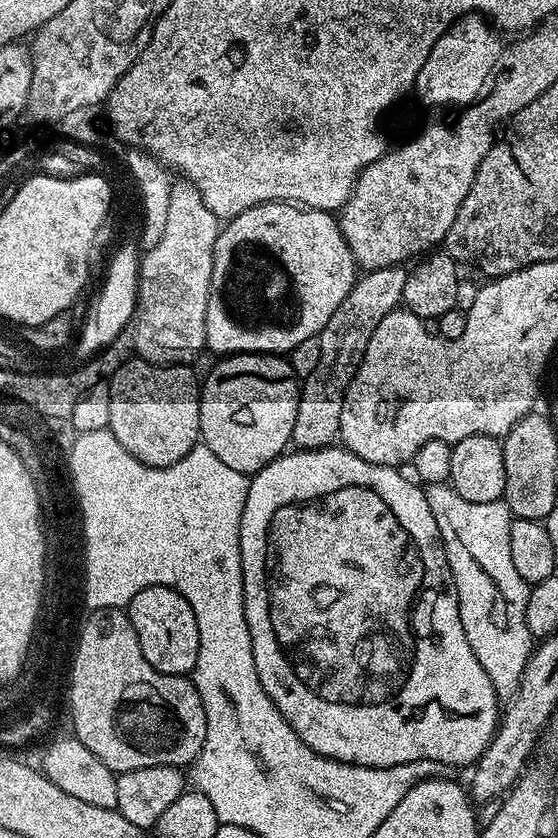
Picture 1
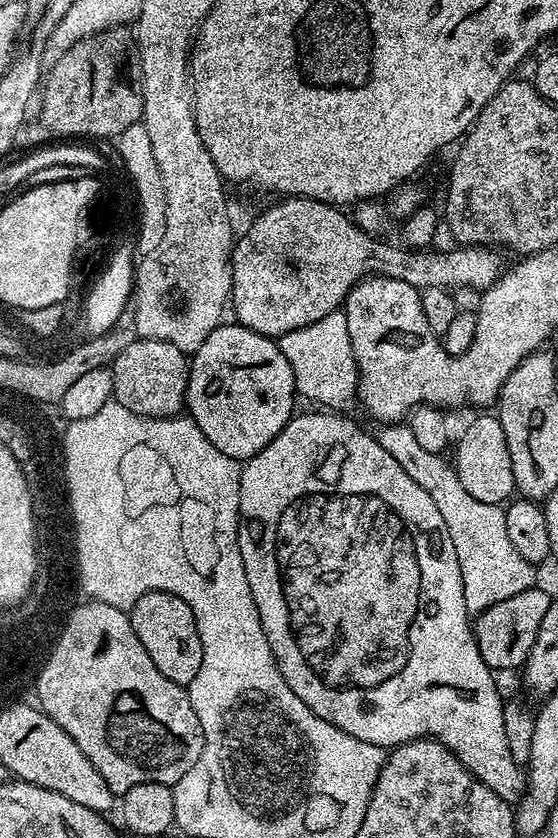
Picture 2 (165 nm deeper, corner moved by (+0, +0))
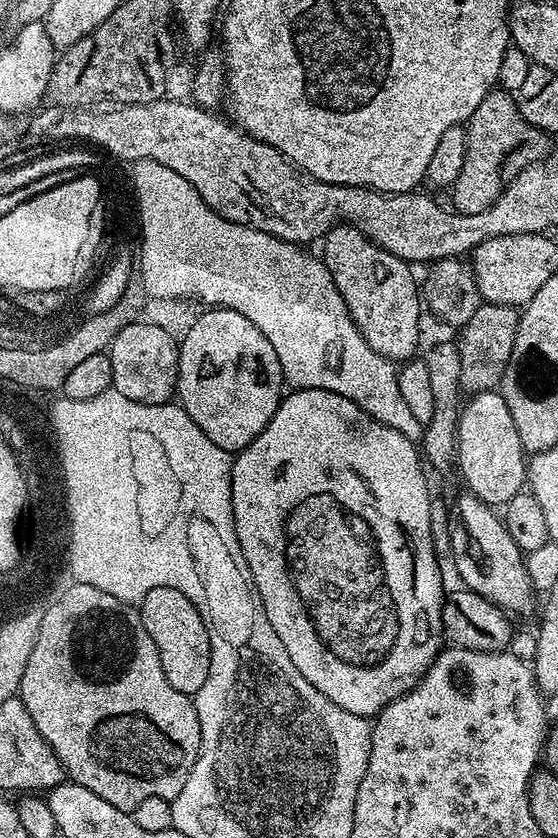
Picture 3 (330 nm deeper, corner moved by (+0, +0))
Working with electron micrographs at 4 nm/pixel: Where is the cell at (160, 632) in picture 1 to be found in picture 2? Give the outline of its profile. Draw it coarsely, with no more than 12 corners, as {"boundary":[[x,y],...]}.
{"boundary":[[169,592],[134,602],[132,629],[170,682],[194,682],[202,638]]}

